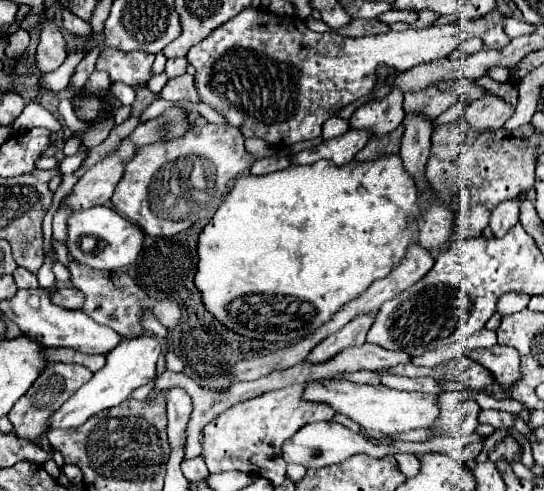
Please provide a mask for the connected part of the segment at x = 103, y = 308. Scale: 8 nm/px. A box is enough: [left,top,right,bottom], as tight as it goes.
[67,261,179,339]

